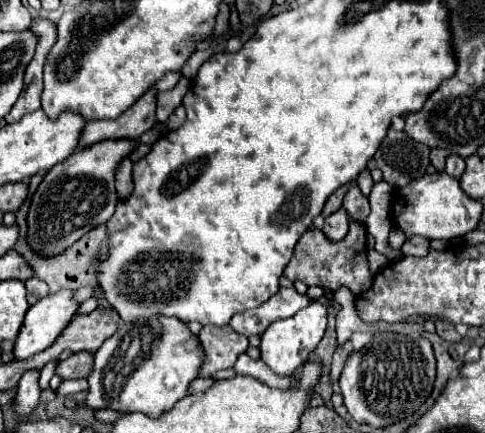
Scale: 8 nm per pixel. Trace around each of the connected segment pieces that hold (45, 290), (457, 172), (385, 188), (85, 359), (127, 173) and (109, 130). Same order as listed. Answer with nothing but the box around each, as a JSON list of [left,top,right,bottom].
[[25,278,49,304],[445,154,465,178],[365,182,401,260],[57,352,93,380],[115,160,133,198],[79,90,157,146]]

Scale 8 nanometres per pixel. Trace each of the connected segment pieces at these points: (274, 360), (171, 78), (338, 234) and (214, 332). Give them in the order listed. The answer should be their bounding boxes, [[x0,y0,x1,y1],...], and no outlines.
[[259,300,327,376],[157,72,181,92],[323,208,349,240],[199,326,247,376]]

